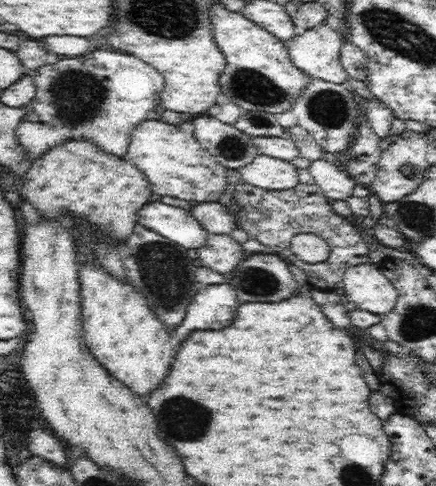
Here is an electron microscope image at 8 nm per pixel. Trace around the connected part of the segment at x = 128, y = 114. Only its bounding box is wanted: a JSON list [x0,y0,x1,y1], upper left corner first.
[16,50,164,160]

